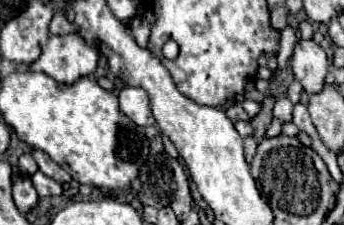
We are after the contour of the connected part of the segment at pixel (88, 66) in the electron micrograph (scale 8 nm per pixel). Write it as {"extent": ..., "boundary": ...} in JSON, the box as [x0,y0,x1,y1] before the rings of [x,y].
{"extent":[30,33,98,85],"boundary":[[[78,33],[52,35],[44,47],[40,59],[30,63],[30,71],[42,71],[54,77],[58,83],[72,85],[80,77],[92,75],[98,65],[98,49],[80,39]]]}

